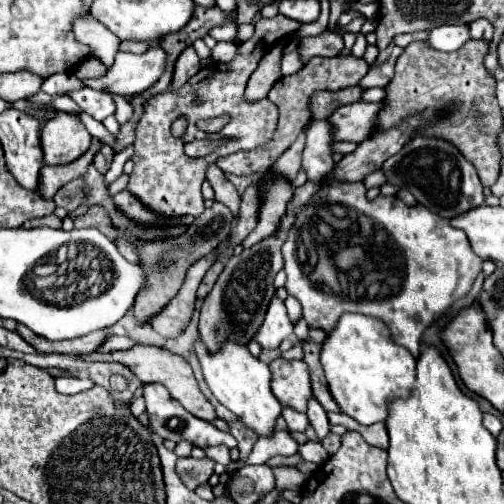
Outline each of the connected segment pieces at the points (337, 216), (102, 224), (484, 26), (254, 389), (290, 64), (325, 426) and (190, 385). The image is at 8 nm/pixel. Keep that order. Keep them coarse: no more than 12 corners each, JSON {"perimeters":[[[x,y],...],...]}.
{"perimeters":[[[328,120],[302,170],[320,188],[282,246],[308,328],[422,332],[482,270],[464,232],[334,180]],[[88,208],[76,218],[76,228],[98,228],[110,240],[120,232],[110,224],[106,210]],[[488,20],[470,24],[472,40],[492,40],[492,24]],[[246,346],[194,350],[220,404],[272,436],[282,406]],[[298,50],[284,54],[282,74],[300,72],[304,68]],[[316,398],[308,404],[308,420],[318,442],[330,434],[324,408]],[[158,346],[92,352],[90,362],[120,362],[142,384],[162,384],[192,416],[216,412],[190,364]]]}

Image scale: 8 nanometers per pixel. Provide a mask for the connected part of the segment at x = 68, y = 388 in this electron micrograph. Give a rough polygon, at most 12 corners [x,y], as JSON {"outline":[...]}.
{"outline":[[56,378],[56,390],[66,396],[80,394],[94,382],[72,378]]}

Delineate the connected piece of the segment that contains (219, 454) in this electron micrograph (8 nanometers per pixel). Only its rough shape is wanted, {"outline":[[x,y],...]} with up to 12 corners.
{"outline":[[224,444],[204,448],[214,462],[230,466],[230,450]]}

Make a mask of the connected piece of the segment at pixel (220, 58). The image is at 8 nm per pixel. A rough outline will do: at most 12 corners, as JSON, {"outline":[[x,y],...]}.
{"outline":[[218,42],[212,48],[216,62],[230,62],[238,52],[236,44]]}

